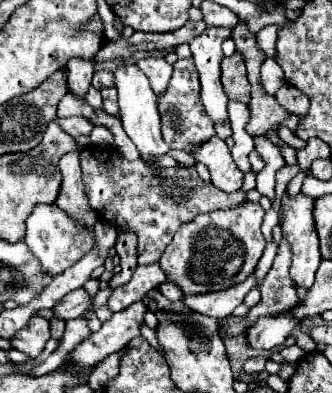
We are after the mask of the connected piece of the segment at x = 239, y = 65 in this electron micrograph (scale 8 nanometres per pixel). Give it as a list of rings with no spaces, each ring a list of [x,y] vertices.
[[[233,54],[231,58],[223,58],[221,62],[221,84],[225,88],[225,94],[229,100],[235,102],[249,102],[249,92],[251,92],[251,84],[247,80],[247,72],[245,72],[245,62],[241,58],[241,54]]]

